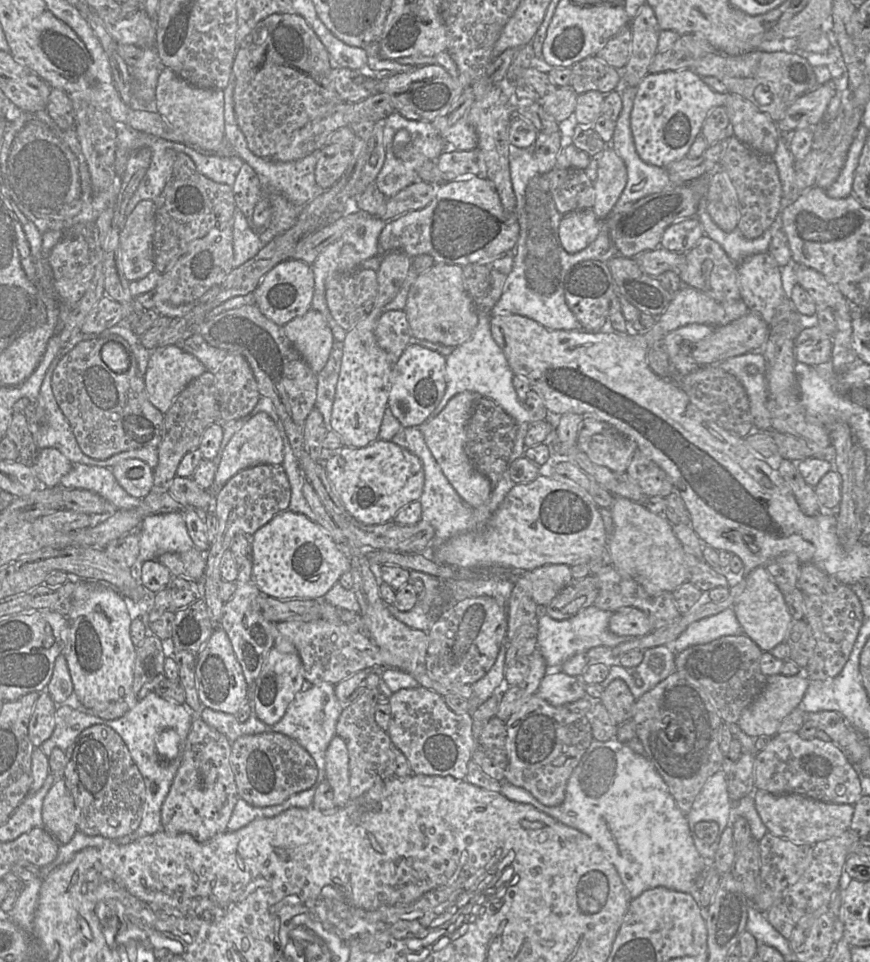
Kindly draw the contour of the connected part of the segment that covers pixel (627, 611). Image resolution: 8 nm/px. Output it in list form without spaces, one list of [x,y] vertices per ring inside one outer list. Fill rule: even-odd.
[[[622,607],[612,614],[609,629],[618,636],[642,637],[653,631],[652,623],[643,611],[634,607]]]

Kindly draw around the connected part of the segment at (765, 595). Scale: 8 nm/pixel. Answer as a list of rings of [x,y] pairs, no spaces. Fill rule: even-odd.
[[[766,566],[756,567],[747,575],[745,588],[738,596],[733,609],[743,634],[751,638],[763,652],[769,652],[778,644],[785,642],[793,619],[784,594],[773,581]]]

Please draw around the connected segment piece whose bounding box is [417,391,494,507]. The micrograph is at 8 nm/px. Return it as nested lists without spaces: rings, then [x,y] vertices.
[[[464,391],[459,393],[448,402],[438,416],[417,426],[450,484],[462,500],[472,507],[479,507],[487,502],[494,489],[490,480],[475,469],[465,451],[466,426],[474,404],[479,398],[481,396],[475,392]]]

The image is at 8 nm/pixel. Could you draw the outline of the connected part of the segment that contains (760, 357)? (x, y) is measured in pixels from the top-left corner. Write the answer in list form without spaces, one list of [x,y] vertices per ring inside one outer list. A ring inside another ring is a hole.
[[[752,351],[712,364],[718,364],[724,371],[735,376],[746,390],[755,429],[760,431],[772,429],[767,409],[768,386],[763,352]]]

